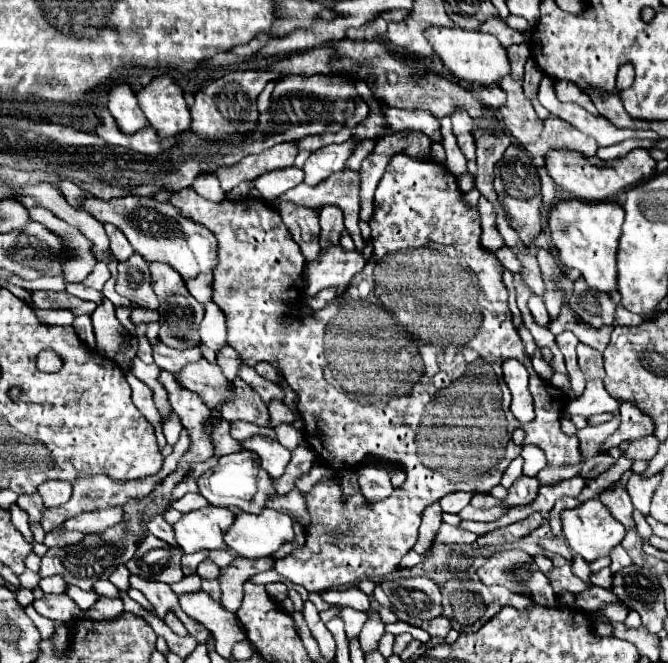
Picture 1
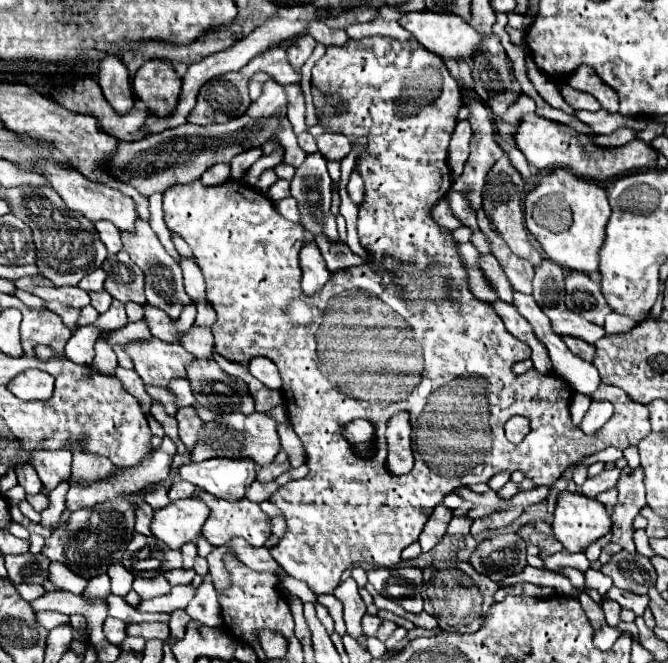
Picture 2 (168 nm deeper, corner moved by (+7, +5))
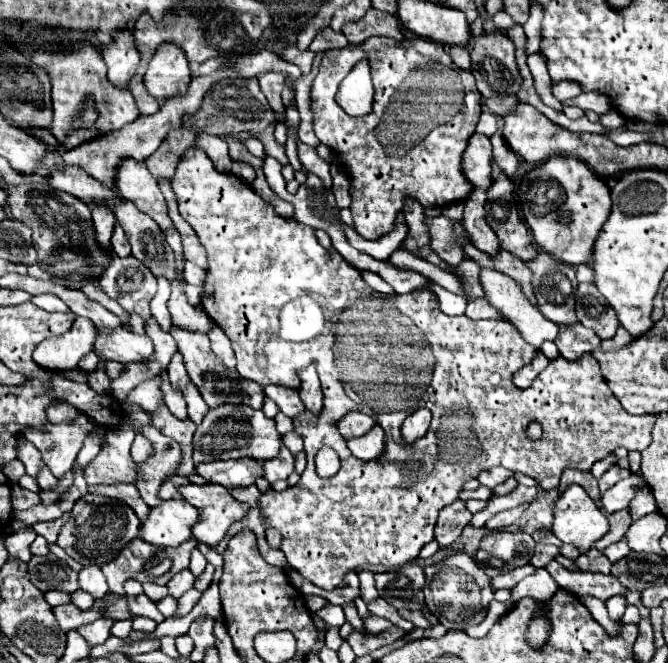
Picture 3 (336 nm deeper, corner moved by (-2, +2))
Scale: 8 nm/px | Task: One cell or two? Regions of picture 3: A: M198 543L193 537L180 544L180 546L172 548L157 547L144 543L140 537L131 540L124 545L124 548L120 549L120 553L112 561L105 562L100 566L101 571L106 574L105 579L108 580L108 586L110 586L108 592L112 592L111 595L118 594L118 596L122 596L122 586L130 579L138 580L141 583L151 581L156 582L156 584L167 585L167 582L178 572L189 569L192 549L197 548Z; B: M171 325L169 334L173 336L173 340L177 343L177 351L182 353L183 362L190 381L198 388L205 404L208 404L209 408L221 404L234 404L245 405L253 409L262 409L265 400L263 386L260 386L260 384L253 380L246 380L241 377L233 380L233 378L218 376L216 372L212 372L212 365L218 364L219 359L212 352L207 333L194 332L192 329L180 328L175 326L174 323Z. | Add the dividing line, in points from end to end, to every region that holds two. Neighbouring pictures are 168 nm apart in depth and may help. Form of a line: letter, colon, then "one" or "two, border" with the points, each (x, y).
A: one
B: one

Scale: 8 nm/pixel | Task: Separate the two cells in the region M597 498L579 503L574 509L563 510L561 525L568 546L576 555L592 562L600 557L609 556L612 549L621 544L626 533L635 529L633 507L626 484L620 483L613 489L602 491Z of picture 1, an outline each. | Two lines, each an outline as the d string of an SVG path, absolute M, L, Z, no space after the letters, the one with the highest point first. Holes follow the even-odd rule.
M620 483L613 489L602 491L597 498L603 506L610 511L616 521L622 523L626 530L635 529L633 519L633 507L630 495L628 494L626 484Z
M599 498L579 503L574 509L563 510L561 525L568 546L588 563L609 556L612 549L621 544L627 533L626 527L612 517L610 511L599 502Z

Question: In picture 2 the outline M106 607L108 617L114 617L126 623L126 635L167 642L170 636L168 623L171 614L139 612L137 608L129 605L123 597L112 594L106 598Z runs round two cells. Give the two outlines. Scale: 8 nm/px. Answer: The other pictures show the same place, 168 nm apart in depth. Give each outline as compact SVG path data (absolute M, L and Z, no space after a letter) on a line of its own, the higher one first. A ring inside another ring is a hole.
M109 594L106 598L108 617L114 617L126 624L139 624L144 622L169 623L171 614L162 613L142 613L133 608L123 597Z
M144 622L139 624L126 624L126 635L140 636L146 640L161 640L167 642L170 636L168 623Z

